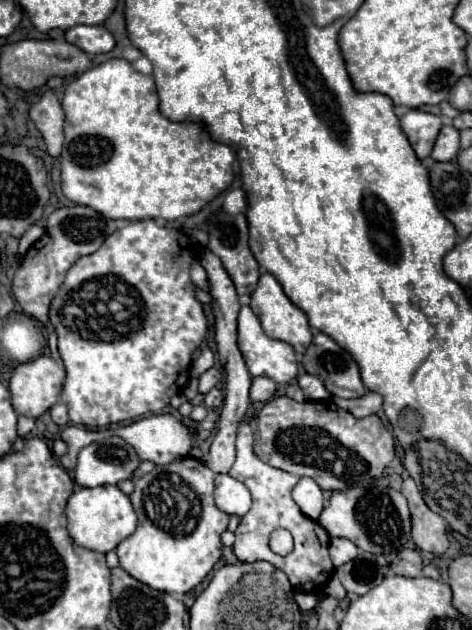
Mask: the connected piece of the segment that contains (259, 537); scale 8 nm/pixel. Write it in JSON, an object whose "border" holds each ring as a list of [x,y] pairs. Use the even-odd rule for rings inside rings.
{"border":[[[247,426],[239,428],[237,460],[235,460],[233,468],[229,470],[229,474],[249,488],[249,492],[253,496],[253,506],[241,518],[241,522],[239,522],[237,530],[235,530],[233,552],[241,562],[259,562],[259,560],[271,562],[275,568],[279,568],[279,570],[283,570],[287,574],[291,586],[297,592],[321,590],[327,584],[327,578],[333,572],[333,564],[331,564],[331,558],[329,558],[329,552],[327,552],[329,534],[317,522],[311,522],[311,518],[307,518],[299,510],[299,506],[293,502],[291,490],[299,482],[299,478],[261,462],[253,454],[251,444],[253,444],[251,428],[247,428]],[[275,528],[285,528],[285,530],[289,530],[293,534],[295,546],[293,546],[291,554],[279,556],[269,548],[269,536],[271,536],[271,532],[275,532]]]}

